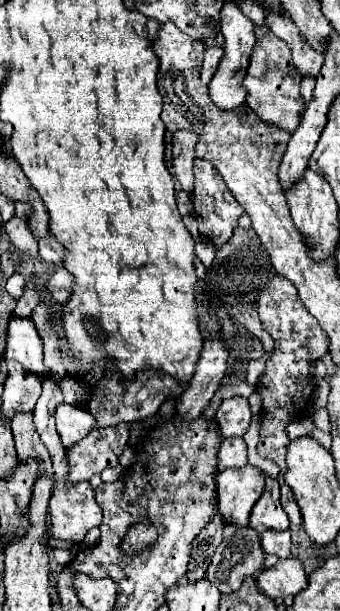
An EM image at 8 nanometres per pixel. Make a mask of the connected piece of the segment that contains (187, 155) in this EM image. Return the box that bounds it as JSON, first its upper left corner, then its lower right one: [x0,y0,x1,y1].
[172,131,198,191]

